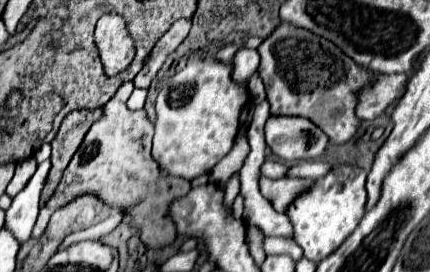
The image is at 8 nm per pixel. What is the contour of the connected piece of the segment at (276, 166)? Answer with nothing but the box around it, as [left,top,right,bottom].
[261,159,288,179]

